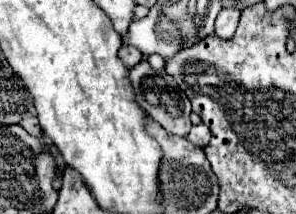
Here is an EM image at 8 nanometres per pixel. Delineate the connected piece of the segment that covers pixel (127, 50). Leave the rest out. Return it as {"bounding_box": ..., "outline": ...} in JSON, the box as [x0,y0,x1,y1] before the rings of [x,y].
{"bounding_box":[119,45,143,69],"outline":[[[123,45],[123,47],[119,49],[119,57],[121,57],[121,61],[127,65],[127,69],[133,69],[133,67],[143,59],[141,51],[135,49],[133,45]]]}

